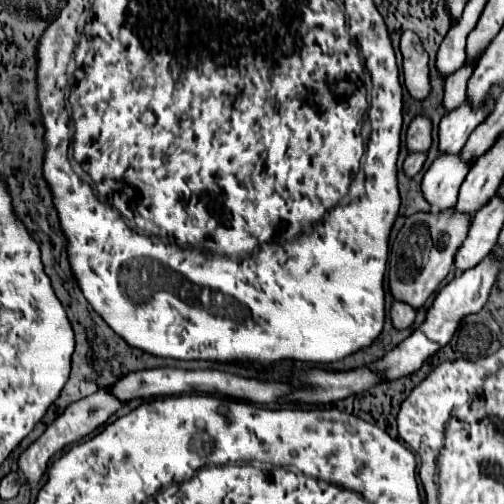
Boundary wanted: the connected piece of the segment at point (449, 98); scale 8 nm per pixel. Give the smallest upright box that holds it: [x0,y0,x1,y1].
[442,66,472,112]

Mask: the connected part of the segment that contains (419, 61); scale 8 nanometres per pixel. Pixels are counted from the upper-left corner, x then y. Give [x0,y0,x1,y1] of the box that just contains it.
[400,30,430,100]

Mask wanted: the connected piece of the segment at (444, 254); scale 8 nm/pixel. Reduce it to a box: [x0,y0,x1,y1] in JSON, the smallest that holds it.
[388,208,470,310]

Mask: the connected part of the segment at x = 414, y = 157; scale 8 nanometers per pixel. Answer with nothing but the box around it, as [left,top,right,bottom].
[404,154,426,178]

